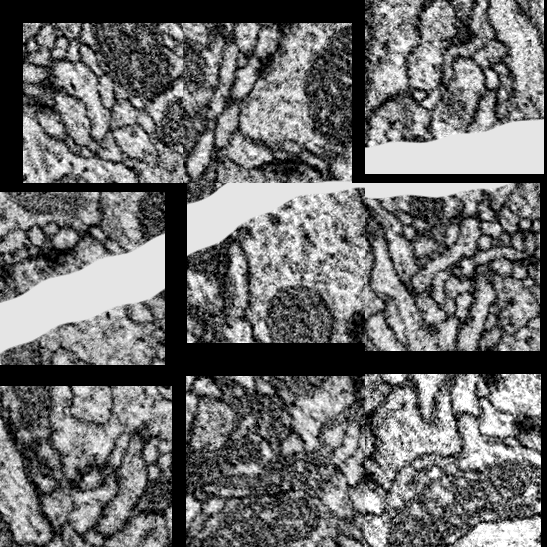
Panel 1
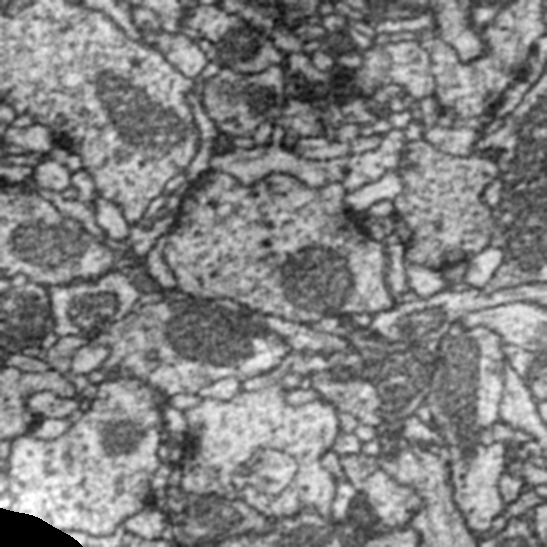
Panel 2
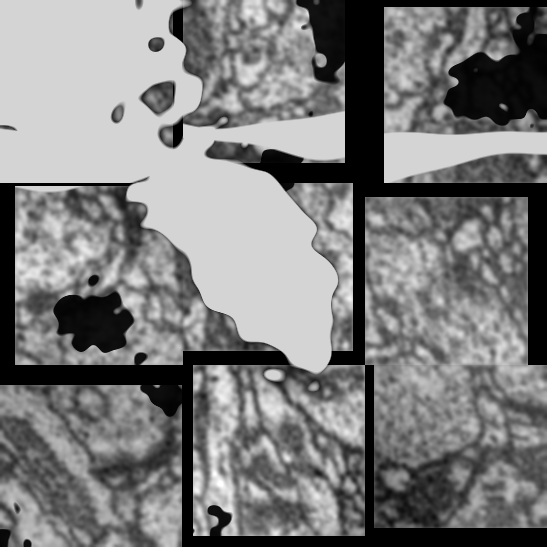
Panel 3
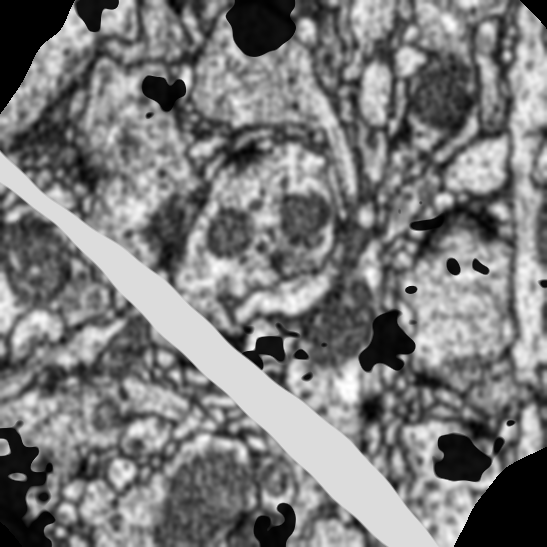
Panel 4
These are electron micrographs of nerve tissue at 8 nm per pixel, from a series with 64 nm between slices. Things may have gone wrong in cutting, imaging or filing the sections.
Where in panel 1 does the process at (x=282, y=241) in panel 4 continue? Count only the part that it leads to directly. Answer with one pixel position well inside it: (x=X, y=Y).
(x=315, y=257)

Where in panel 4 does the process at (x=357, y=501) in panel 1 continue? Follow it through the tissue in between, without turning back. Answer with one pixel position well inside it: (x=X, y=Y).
(x=305, y=28)

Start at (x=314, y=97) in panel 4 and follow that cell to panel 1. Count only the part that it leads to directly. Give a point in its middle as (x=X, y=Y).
(x=394, y=437)

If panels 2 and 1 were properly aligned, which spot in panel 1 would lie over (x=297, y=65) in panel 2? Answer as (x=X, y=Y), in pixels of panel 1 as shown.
(x=473, y=222)

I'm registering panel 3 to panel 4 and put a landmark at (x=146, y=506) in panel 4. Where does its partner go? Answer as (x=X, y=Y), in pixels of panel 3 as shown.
(x=216, y=3)

